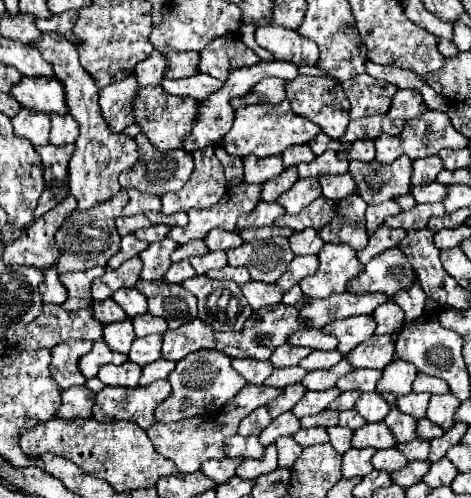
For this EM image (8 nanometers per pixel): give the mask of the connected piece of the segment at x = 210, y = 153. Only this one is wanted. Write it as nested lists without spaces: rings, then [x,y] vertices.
[[[214,146],[200,148],[194,156],[194,172],[182,190],[162,196],[162,212],[174,214],[190,208],[210,208],[226,194],[224,168],[214,154]]]

